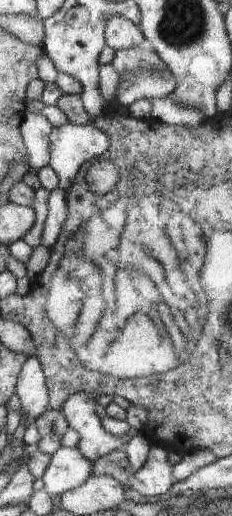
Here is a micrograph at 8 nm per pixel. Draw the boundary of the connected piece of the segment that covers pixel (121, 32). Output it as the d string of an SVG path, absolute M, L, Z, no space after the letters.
M115 16L109 20L105 30L105 39L106 45L115 53L147 44L140 26L123 16Z

